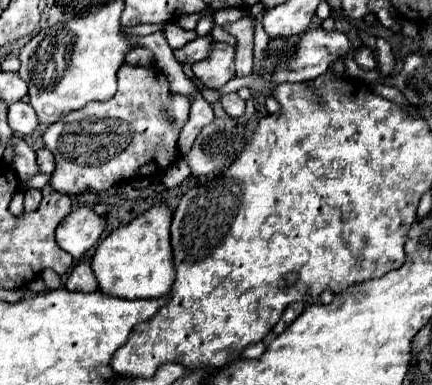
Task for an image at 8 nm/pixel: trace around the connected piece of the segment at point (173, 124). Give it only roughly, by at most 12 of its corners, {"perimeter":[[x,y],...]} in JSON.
{"perimeter":[[122,64],[44,132],[50,186],[108,190],[180,158],[190,98]]}

